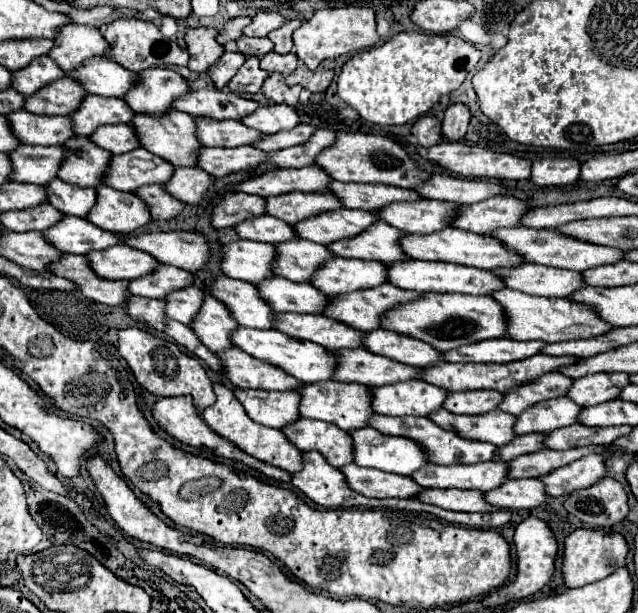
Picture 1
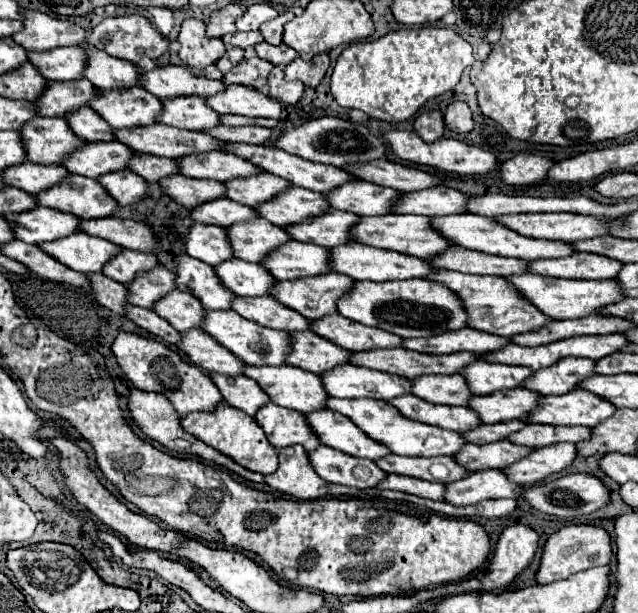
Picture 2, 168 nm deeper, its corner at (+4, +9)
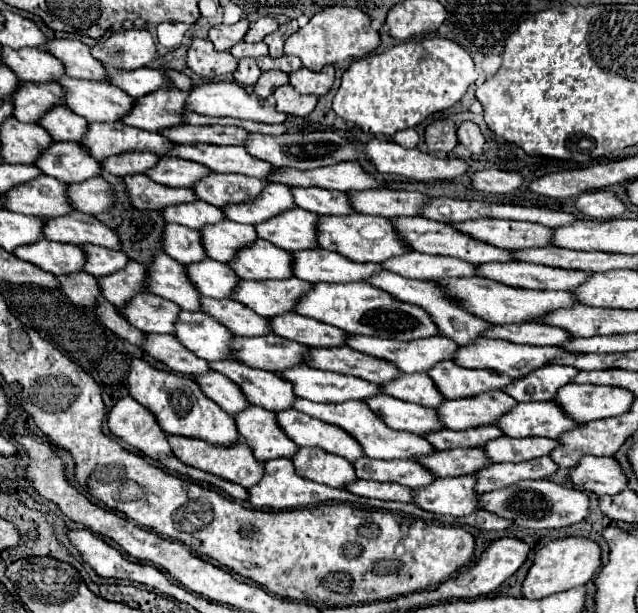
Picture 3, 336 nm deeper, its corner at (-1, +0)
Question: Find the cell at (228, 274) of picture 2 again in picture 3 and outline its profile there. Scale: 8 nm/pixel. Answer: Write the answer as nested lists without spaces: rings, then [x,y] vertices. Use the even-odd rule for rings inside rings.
[[[203,259],[201,263],[187,265],[187,273],[191,275],[191,283],[205,297],[213,299],[231,299],[235,295],[235,287],[239,287],[241,279],[227,263],[219,263],[213,259]]]

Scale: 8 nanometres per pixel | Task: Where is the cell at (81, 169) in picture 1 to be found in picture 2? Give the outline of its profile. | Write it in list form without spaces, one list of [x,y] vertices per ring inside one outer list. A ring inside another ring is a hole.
[[[34,116],[18,130],[26,158],[34,164],[60,164],[66,154],[82,144],[64,118]]]

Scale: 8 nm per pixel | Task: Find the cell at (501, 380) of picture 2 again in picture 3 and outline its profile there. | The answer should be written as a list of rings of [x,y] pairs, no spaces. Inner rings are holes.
[[[443,361],[429,371],[429,377],[435,381],[439,391],[447,399],[463,399],[475,397],[485,391],[503,391],[511,385],[511,377],[495,373],[495,371],[479,371],[479,369],[463,369],[453,361]]]

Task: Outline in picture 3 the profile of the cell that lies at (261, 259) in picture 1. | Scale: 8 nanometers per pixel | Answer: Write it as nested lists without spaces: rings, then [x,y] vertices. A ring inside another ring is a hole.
[[[167,223],[163,233],[163,247],[169,257],[179,259],[179,263],[185,263],[185,265],[207,259],[201,233],[177,223]]]

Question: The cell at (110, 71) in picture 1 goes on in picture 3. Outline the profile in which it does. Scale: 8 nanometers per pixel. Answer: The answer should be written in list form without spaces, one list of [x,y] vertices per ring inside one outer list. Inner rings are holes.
[[[3,47],[3,63],[11,67],[21,81],[33,81],[33,83],[51,83],[65,75],[63,63],[55,59],[49,51],[41,49],[9,49]]]

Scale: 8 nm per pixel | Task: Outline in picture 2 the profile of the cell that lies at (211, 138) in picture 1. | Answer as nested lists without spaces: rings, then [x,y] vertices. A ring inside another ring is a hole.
[[[198,96],[164,98],[162,112],[156,122],[184,130],[208,130],[220,124],[218,114],[206,106],[204,98]]]

